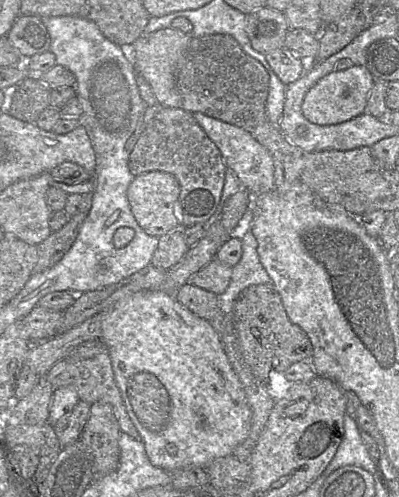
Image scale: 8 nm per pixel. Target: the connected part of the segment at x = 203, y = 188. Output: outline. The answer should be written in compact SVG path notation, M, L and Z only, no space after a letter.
M192 116L178 122L162 122L153 118L144 123L129 155L128 167L134 176L162 171L177 179L180 193L174 206L174 214L180 228L196 224L207 225L215 214L224 187L226 166L219 149Z

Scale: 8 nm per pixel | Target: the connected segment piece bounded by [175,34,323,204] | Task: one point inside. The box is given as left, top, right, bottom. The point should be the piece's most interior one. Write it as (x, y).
(214, 76)

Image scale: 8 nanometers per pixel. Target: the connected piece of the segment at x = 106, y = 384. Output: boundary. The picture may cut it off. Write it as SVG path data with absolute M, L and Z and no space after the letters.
M104 351L91 359L64 358L49 370L46 378L54 390L68 385L74 386L78 392L79 399L90 405L95 402L110 404L119 423L120 430L134 440L140 440L140 435L127 414L120 391L116 385L108 351Z

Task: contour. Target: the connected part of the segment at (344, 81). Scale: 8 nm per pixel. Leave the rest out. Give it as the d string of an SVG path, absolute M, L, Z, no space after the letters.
M355 66L333 71L320 79L305 95L301 109L304 117L317 125L333 125L346 122L363 114L374 78L366 66Z

